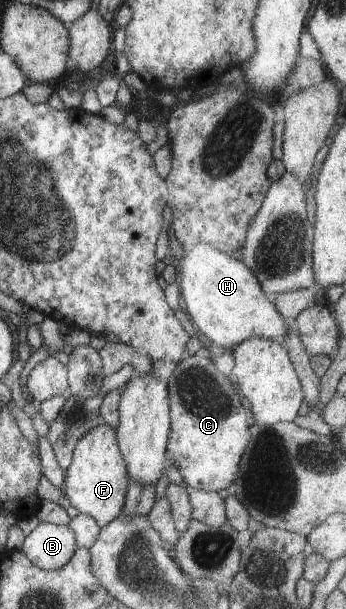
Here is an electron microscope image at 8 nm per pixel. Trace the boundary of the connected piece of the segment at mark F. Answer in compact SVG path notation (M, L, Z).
M110 391L104 397L100 407L100 416L105 424L94 427L78 441L73 452L73 461L66 469L67 475L63 487L71 506L80 514L92 517L100 529L121 515L130 483L126 463L122 458L115 433L115 428L119 425L120 399L121 393L118 391Z

